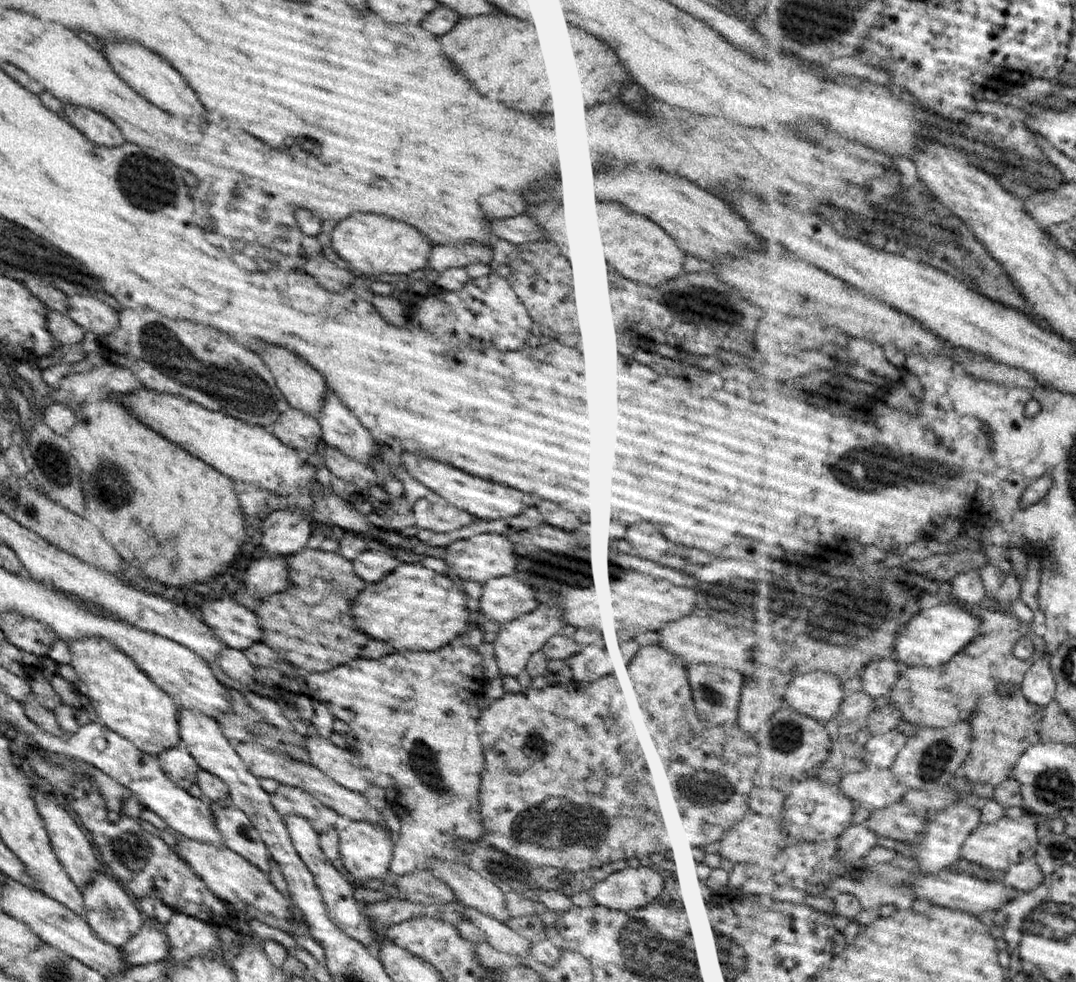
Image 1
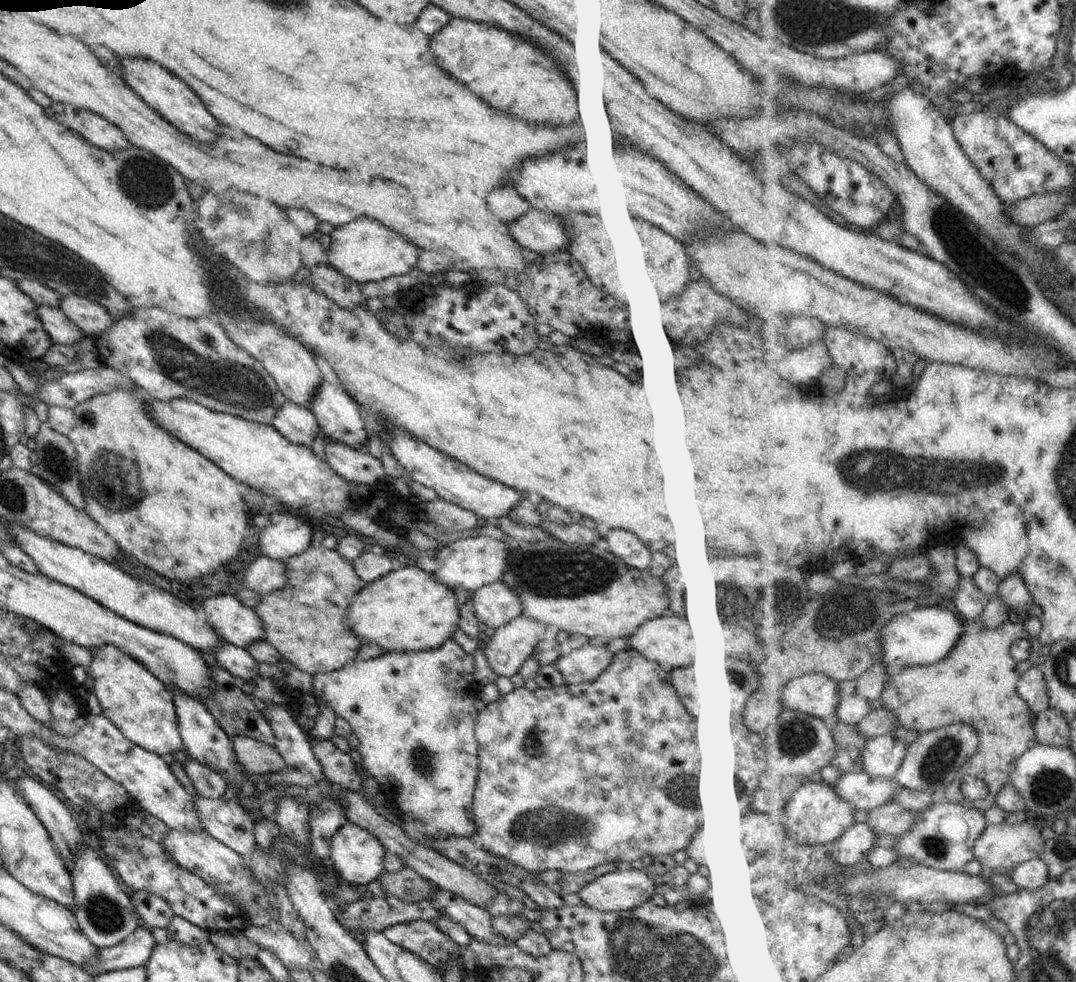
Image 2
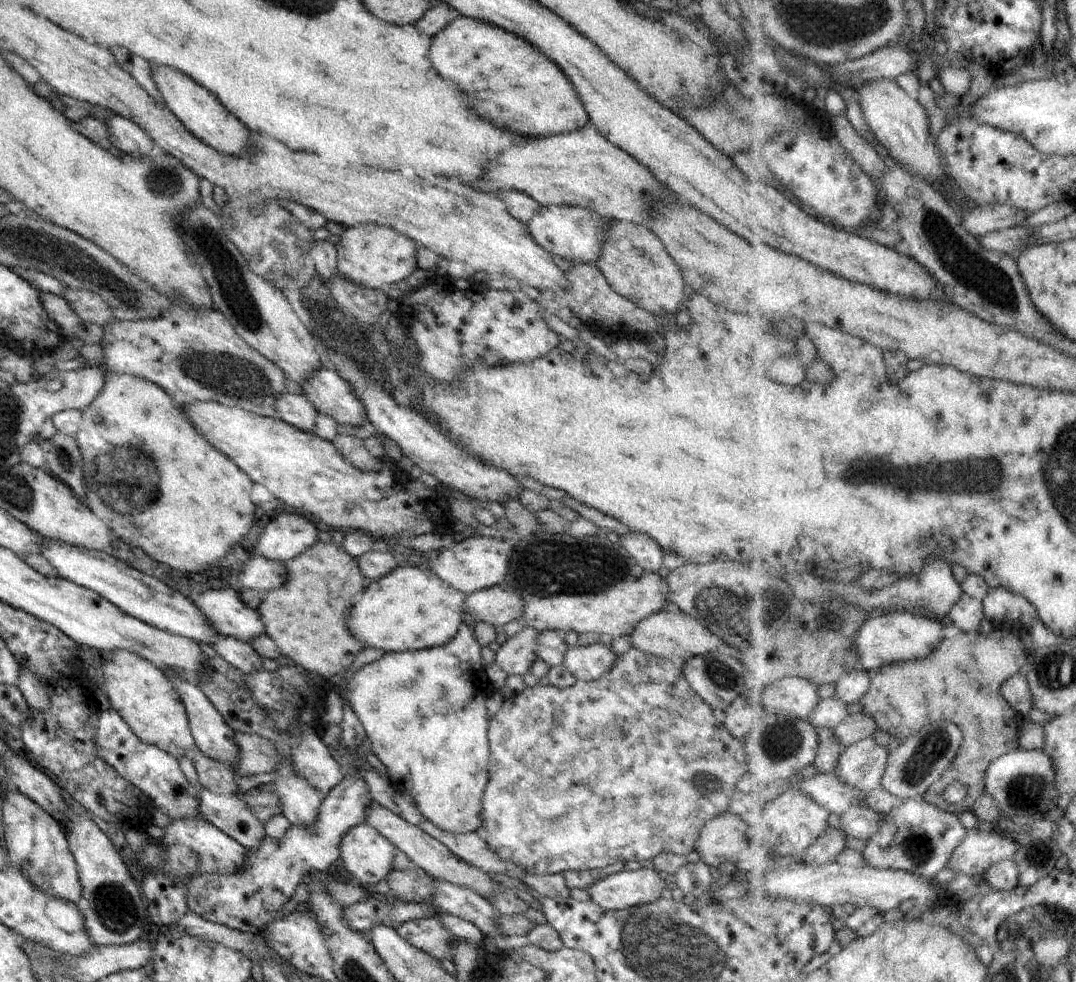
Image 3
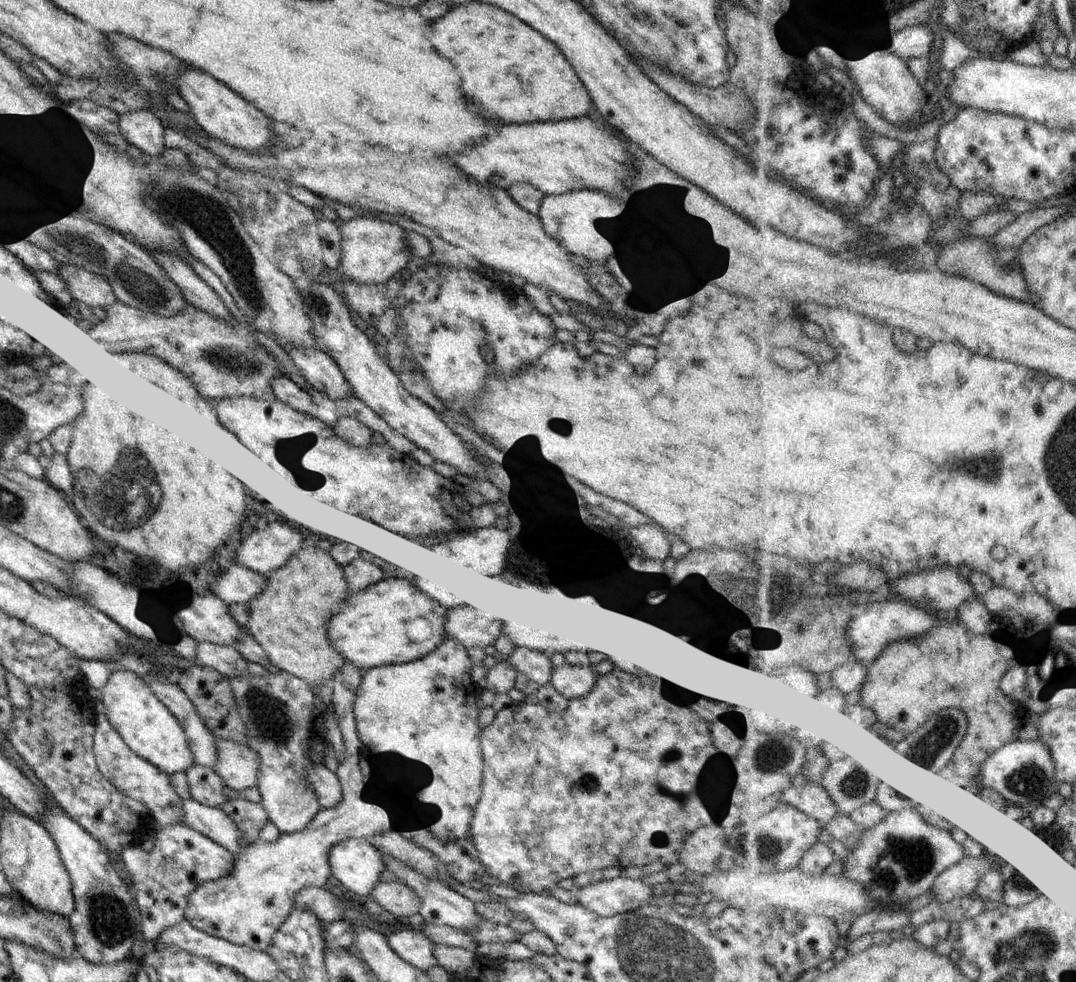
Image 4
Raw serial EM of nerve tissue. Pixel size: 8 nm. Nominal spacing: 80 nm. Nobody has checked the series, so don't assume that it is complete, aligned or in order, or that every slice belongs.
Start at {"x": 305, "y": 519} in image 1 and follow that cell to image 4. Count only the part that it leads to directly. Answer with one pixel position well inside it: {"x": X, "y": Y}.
{"x": 265, "y": 551}

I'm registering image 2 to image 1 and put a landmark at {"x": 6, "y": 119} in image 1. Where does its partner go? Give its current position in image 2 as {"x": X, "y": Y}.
{"x": 3, "y": 119}

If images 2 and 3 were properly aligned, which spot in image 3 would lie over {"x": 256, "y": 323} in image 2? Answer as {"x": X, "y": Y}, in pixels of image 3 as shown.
{"x": 267, "y": 321}

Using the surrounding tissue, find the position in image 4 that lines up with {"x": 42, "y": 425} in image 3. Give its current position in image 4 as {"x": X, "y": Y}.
{"x": 34, "y": 440}

